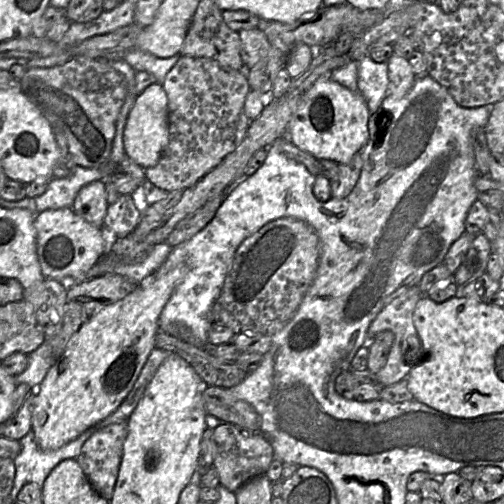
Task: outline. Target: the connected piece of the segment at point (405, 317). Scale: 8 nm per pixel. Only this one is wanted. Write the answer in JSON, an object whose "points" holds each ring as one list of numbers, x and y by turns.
{"points":[[418,285,411,286,385,306,368,327,367,339,369,339,369,342,381,331,391,330,394,333,394,341,390,347,387,361,375,374,381,386,390,386,403,380,406,378,409,371,424,358,424,348,413,322,414,309,423,296,427,295,420,290]]}

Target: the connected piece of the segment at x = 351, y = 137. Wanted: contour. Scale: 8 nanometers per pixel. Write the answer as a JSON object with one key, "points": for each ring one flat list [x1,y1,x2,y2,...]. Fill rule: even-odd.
{"points":[[330,77,320,78,300,102,289,124,288,138,297,148,318,160,347,164,369,140,370,115,367,103,359,92,349,90]]}

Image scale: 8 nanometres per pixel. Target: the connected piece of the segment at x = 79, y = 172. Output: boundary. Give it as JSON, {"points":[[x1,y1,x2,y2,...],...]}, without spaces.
{"points":[[73,166,68,176,51,179,46,191,34,198,36,214,50,209,72,208,79,190,93,181,104,182,104,173,97,168]]}

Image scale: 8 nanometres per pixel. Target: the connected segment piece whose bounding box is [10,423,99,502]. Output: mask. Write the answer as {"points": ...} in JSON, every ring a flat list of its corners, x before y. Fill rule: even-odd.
{"points":[[96,423,72,441,52,451,41,450,36,443,34,433,30,430,20,439,21,450,14,458,15,478,10,494,11,502,17,501,16,497,26,483,33,482,41,488,58,463,69,458,76,459,82,446,98,426]]}

